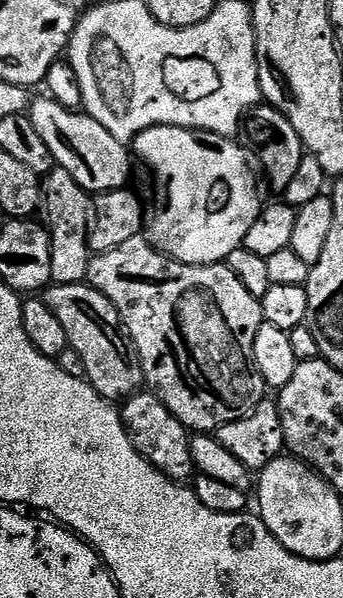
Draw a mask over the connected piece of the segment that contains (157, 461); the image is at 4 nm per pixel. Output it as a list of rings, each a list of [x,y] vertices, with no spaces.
[[[141,391],[127,399],[120,408],[120,417],[136,451],[157,471],[170,479],[187,483],[196,476],[191,450],[192,434],[164,407],[163,401],[150,391]]]

